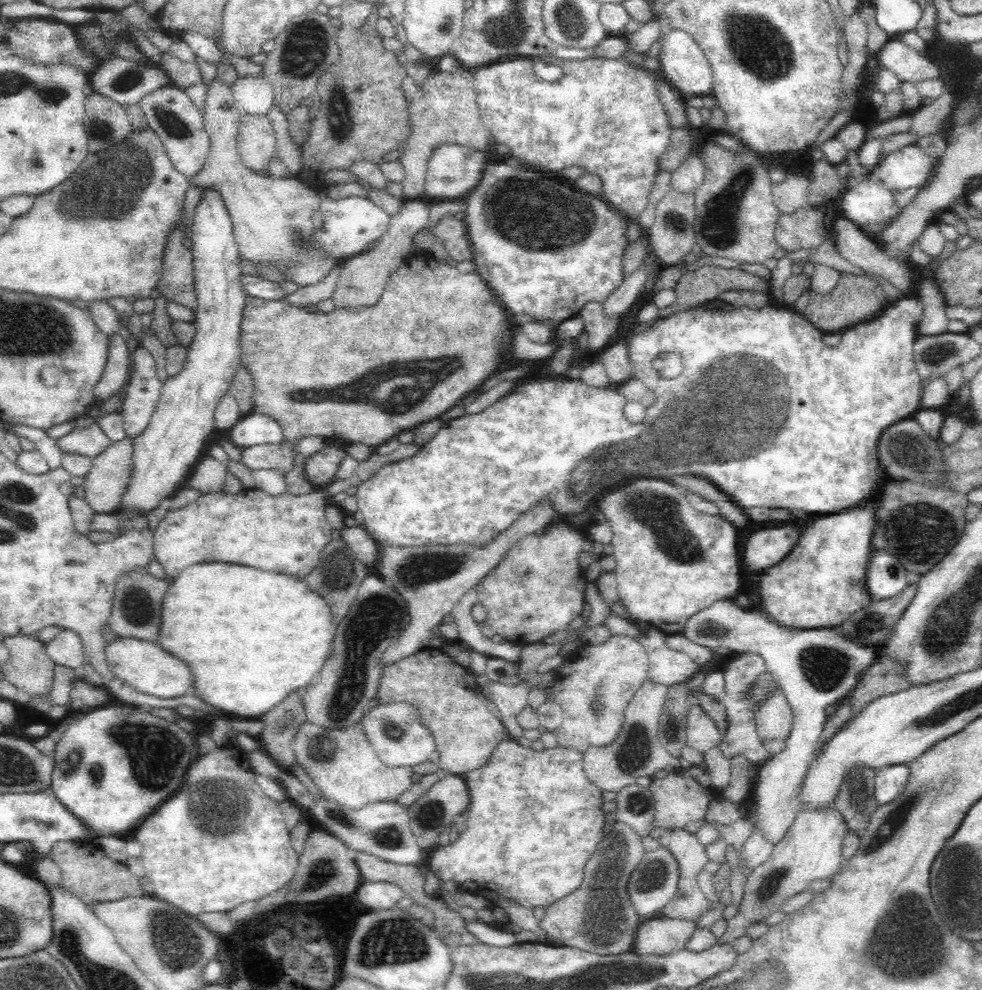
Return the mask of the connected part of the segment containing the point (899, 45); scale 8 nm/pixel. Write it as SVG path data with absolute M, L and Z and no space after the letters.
M898 38L888 41L877 53L878 62L888 70L896 73L903 82L917 83L920 80L938 78L940 70L930 60L926 51L912 49Z

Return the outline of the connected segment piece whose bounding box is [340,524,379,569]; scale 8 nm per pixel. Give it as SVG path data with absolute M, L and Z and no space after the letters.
M362 525L342 527L341 538L346 542L347 547L352 550L361 564L372 569L377 564L379 544L367 533Z

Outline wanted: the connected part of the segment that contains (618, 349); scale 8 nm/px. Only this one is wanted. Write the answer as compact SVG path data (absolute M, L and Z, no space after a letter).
M620 342L596 354L595 359L602 363L613 386L633 377L633 365L630 362L627 343Z

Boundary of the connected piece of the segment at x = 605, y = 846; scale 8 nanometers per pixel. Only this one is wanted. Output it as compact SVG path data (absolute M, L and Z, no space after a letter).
M616 821L586 861L581 885L546 908L544 918L538 922L540 928L548 937L562 941L565 946L596 955L632 951L636 931L644 920L634 911L625 888L644 853L642 837L631 826Z

